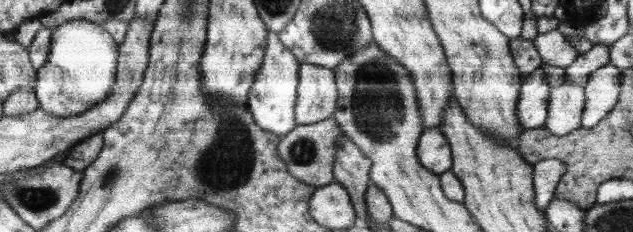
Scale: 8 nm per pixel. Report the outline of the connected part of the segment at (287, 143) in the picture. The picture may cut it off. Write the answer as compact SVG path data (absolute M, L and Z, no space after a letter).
M327 118L316 124L297 125L289 134L281 138L277 155L287 166L287 172L298 180L303 180L314 187L321 187L334 182L333 161L343 130L337 125L332 118Z

